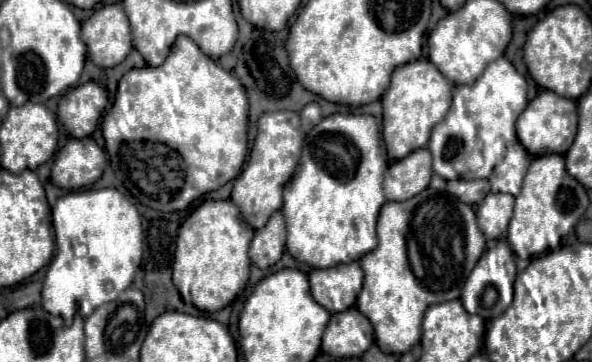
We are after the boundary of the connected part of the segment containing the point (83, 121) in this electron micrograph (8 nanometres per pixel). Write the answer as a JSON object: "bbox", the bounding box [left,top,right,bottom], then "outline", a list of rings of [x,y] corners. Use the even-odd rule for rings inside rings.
{"bbox":[57,81,107,137],"outline":[[[89,81],[67,91],[57,107],[57,119],[71,137],[89,137],[107,107],[107,93],[97,83]]]}

